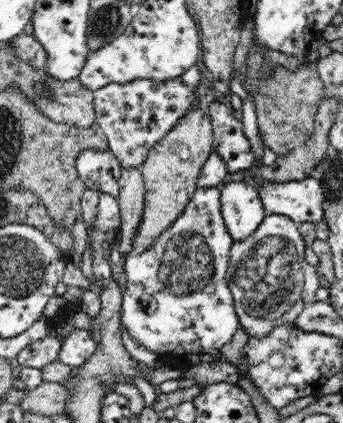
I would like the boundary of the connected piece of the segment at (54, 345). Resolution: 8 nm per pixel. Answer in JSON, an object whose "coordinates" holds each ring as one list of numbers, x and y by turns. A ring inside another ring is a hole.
{"coordinates":[[44,337,34,341,18,352,17,361,21,367,34,367,41,370,42,367,57,359,63,339,59,337]]}

